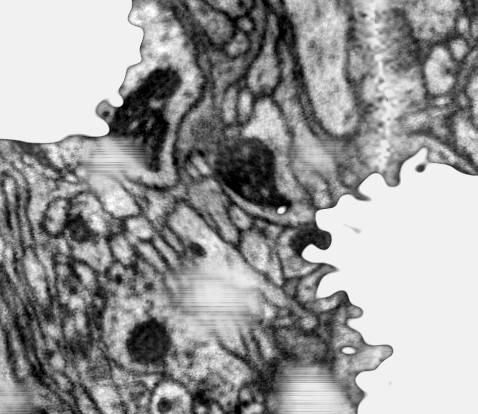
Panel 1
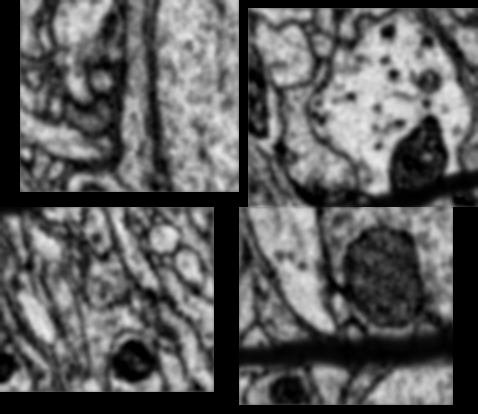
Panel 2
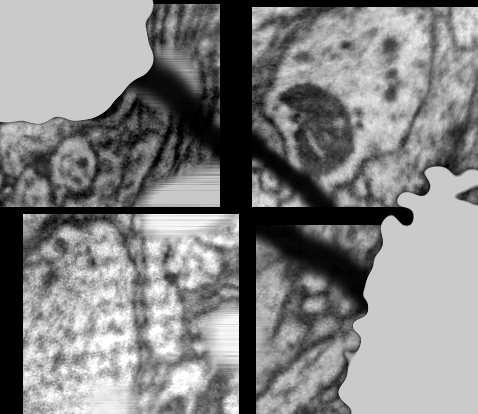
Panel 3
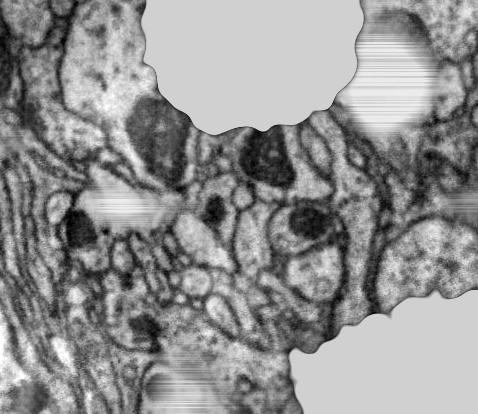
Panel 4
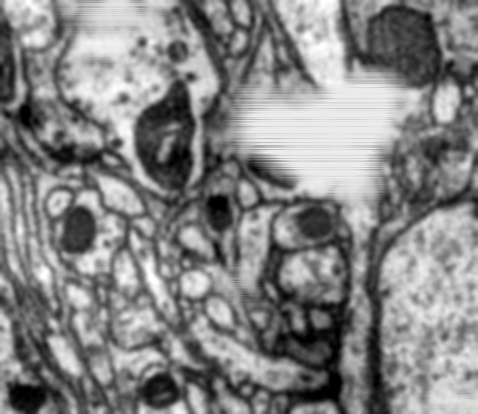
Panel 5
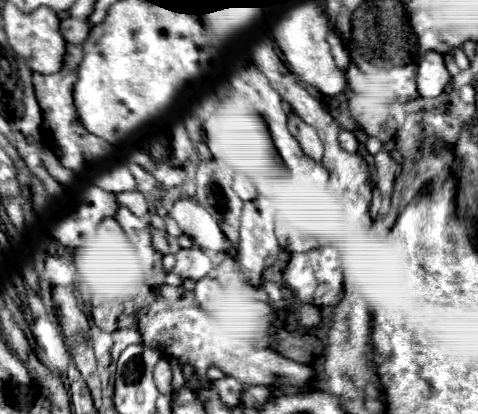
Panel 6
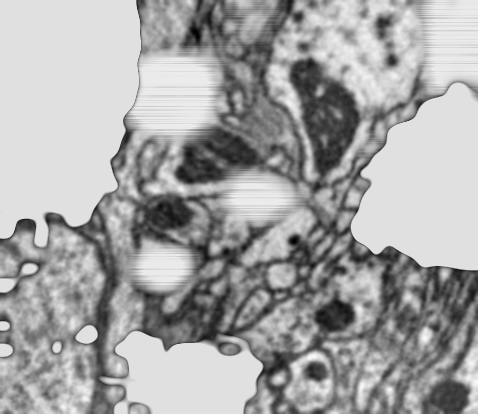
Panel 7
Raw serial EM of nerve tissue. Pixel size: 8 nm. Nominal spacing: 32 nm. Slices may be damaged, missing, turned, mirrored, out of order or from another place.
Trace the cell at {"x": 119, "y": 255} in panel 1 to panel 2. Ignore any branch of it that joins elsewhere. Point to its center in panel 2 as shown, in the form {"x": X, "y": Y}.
{"x": 97, "y": 229}

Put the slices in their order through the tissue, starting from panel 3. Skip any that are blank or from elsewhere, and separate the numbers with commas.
3, 1, 7, 4, 6, 5, 2

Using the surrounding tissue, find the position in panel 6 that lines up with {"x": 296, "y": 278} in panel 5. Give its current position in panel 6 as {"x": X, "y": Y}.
{"x": 298, "y": 278}

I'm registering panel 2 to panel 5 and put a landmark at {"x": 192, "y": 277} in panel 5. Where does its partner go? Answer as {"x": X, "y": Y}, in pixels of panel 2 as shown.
{"x": 162, "y": 230}

